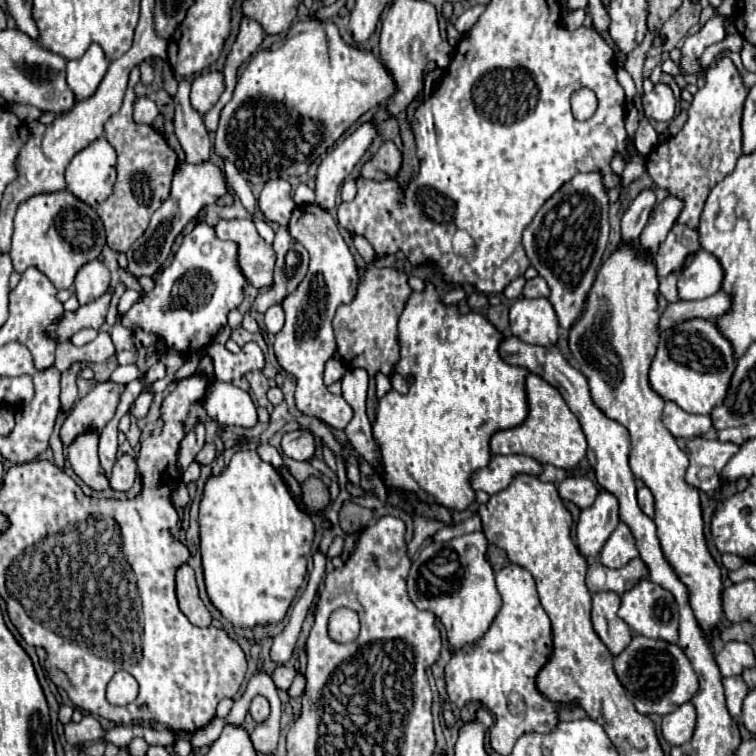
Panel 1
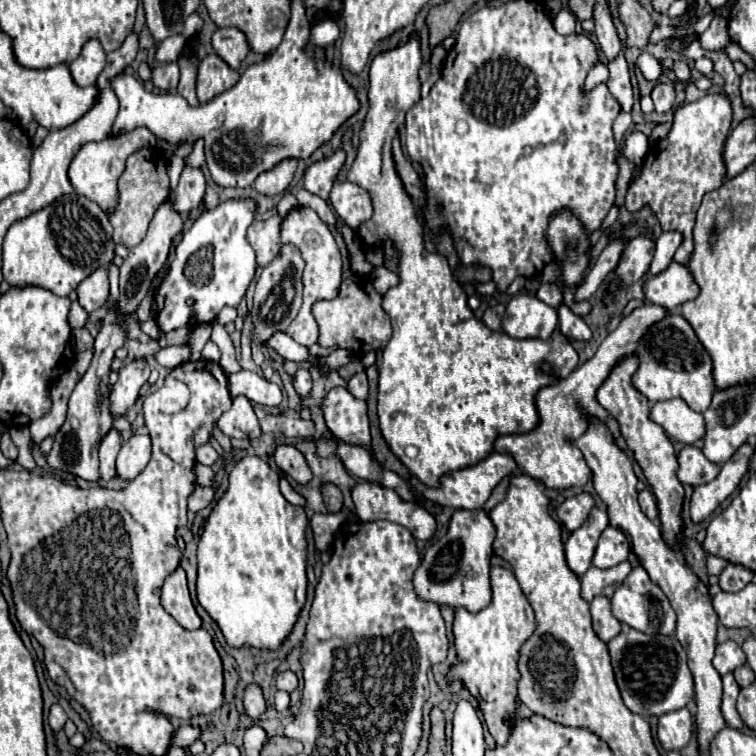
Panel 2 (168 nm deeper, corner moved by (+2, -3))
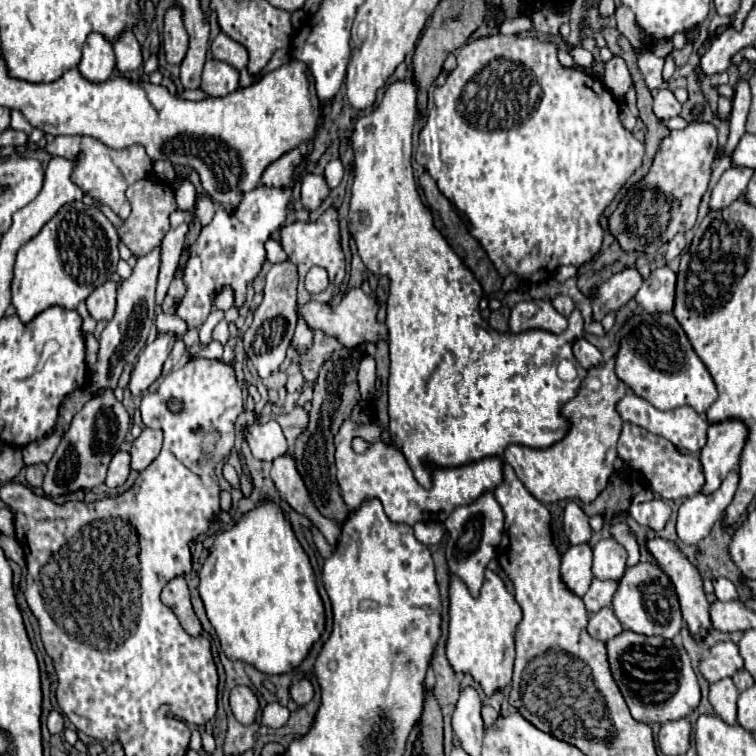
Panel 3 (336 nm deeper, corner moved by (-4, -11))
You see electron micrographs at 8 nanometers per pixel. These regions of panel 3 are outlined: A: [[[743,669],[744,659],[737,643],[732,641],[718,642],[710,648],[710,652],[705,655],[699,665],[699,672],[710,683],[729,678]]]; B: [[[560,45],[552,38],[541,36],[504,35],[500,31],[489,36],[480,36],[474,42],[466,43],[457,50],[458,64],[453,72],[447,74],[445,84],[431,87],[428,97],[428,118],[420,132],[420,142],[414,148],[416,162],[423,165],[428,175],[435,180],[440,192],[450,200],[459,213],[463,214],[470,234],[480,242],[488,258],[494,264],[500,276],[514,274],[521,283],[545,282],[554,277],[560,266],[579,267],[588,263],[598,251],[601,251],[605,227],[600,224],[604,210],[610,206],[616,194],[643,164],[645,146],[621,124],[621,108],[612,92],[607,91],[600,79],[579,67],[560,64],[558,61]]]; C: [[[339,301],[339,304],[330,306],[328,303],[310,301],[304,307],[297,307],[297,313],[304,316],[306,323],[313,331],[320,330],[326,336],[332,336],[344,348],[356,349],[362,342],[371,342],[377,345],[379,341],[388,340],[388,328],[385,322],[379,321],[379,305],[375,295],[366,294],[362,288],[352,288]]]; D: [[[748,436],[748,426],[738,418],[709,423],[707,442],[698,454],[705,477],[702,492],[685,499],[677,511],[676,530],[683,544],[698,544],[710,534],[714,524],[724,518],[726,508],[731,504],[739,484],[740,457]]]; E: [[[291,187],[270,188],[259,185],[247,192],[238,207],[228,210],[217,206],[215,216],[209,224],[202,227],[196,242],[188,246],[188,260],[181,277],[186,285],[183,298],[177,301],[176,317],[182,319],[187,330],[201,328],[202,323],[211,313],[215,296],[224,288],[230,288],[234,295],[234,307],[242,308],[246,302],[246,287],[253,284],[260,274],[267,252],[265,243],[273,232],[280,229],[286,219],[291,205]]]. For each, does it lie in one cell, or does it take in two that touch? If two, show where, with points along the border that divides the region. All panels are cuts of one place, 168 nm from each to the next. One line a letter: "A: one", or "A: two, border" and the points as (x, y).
A: one
B: one
C: one
D: two, border (737, 470), (732, 469), (710, 493), (702, 493)
E: one

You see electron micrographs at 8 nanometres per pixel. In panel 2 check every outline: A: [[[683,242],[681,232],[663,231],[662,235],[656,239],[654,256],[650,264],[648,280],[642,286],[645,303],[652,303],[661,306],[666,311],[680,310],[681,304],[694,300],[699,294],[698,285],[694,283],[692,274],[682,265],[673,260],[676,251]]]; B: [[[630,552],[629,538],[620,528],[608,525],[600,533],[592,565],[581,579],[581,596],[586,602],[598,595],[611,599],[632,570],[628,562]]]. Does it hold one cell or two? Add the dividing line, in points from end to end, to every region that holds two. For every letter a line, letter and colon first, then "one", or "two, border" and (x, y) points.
A: two, border (672, 259), (662, 271), (649, 275)
B: two, border (627, 559), (606, 568), (592, 565)

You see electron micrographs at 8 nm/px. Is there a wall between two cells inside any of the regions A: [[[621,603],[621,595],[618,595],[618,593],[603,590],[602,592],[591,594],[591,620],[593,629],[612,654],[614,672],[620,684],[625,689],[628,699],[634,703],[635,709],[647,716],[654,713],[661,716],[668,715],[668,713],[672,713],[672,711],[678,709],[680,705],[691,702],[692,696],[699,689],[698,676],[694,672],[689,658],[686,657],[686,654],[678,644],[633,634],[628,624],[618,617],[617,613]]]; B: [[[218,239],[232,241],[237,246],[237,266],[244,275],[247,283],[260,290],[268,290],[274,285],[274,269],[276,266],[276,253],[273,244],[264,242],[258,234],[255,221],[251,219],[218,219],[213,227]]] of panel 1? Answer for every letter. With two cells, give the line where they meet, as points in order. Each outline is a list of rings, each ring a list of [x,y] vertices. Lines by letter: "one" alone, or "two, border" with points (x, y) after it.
A: two, border (633, 634), (626, 646), (613, 657)
B: one

